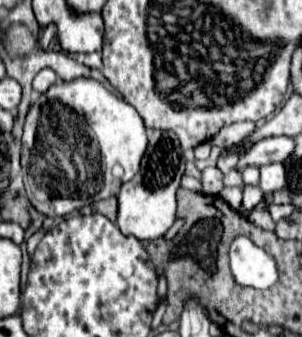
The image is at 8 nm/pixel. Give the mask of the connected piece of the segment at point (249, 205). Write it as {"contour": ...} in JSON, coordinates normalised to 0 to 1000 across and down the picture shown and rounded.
{"contour":[[[808,552],[801,611],[788,617],[788,623],[795,623],[795,635],[821,641],[821,635],[828,635],[828,623],[834,623],[848,605],[861,605],[861,593],[868,593],[868,564],[861,564],[861,558],[841,558],[841,552]]]}

